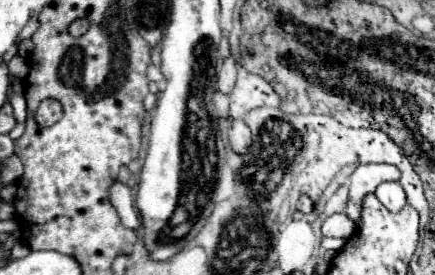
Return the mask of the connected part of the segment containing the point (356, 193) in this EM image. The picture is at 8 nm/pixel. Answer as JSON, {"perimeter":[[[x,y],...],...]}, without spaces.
{"perimeter":[[[358,165],[350,175],[350,199],[346,215],[358,225],[360,223],[360,199],[366,193],[374,193],[384,181],[398,181],[400,171],[394,165]]]}

